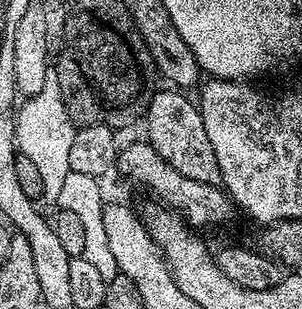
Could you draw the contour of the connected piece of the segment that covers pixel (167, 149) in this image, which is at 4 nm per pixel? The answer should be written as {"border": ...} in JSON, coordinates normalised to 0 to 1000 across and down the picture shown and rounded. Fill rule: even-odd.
{"border":[[[543,285],[503,307],[493,343],[480,356],[474,411],[487,430],[487,456],[579,544],[603,570],[632,583],[672,583],[672,595],[722,599],[732,583],[725,518],[712,518],[712,479],[699,479],[699,453],[685,453],[685,414],[672,414],[672,375],[656,333],[626,320],[623,301],[583,285]]]}

